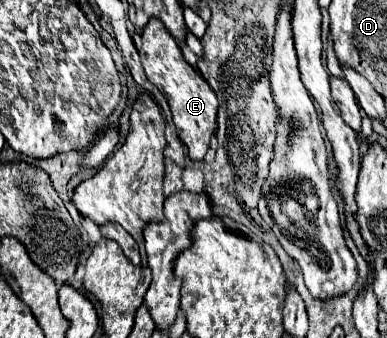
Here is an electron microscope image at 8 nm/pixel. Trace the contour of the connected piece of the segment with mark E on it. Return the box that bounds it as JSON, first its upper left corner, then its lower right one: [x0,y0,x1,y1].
[139,18,217,160]

